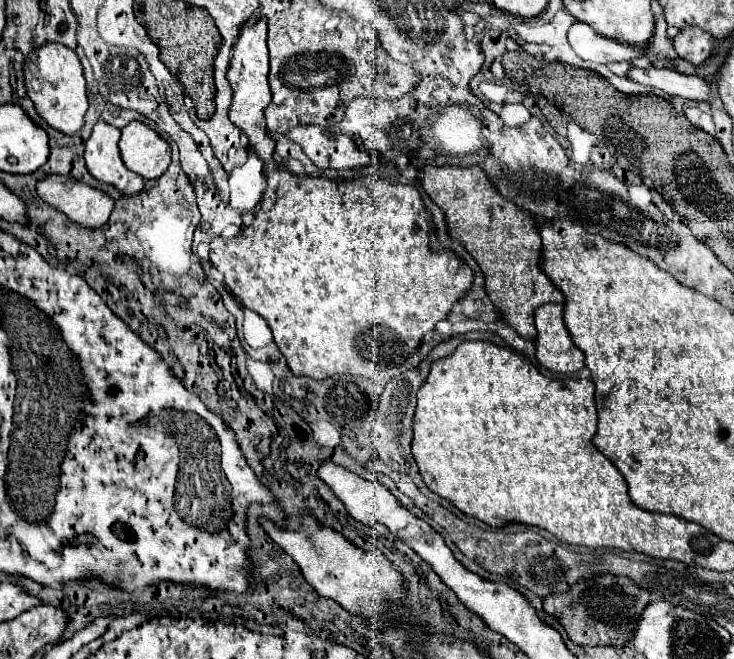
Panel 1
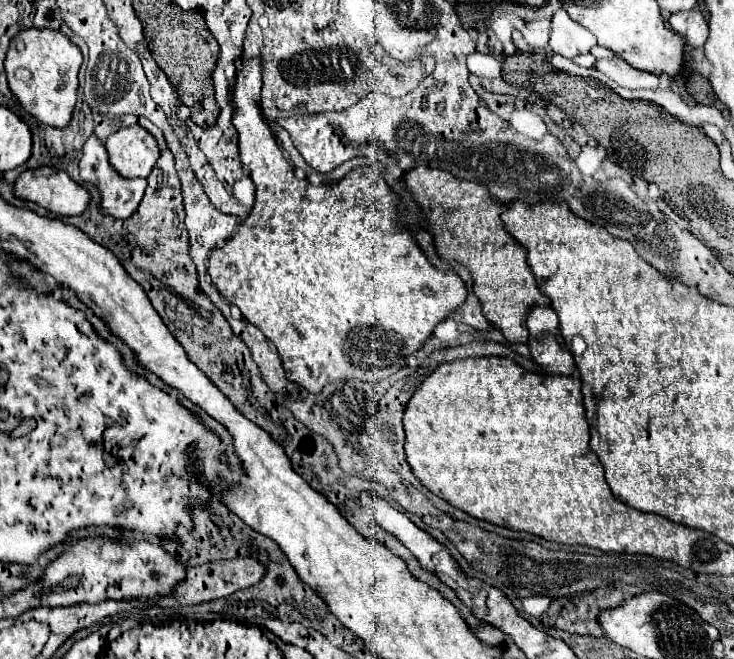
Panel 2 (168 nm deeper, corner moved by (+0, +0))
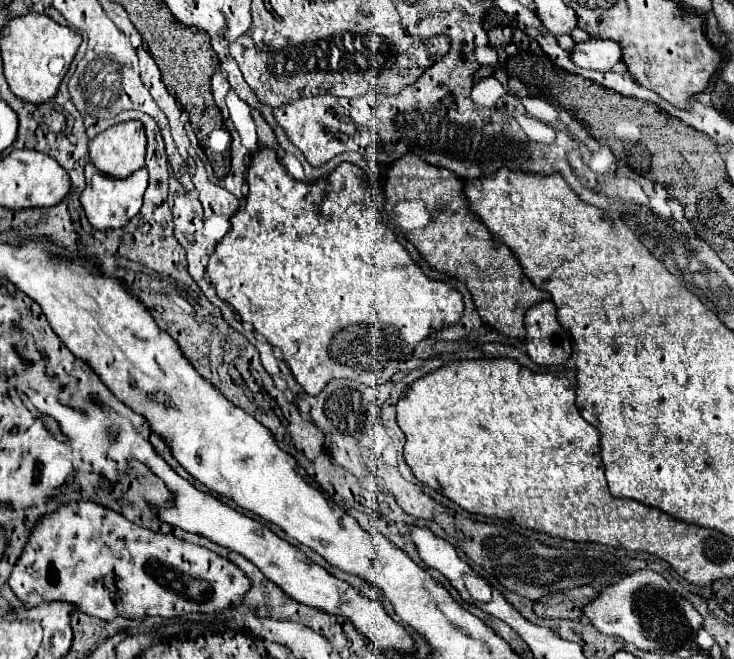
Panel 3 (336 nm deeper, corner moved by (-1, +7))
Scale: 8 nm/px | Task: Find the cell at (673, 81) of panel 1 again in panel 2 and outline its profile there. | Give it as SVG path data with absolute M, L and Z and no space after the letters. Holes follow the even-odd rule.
M598 59L596 69L626 89L656 89L656 85L660 85L658 73L634 69L624 59L612 59L612 61Z

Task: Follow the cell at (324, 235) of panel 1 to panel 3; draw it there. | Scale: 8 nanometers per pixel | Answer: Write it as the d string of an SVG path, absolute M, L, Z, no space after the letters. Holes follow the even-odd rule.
M267 148L259 150L259 154L253 156L249 170L247 170L247 184L249 184L249 194L245 198L247 204L245 204L245 208L237 210L237 214L233 214L233 218L229 220L231 230L221 238L221 242L215 246L214 252L209 256L207 276L217 290L217 296L223 302L227 302L229 306L233 306L233 310L241 316L241 322L249 322L253 326L253 330L259 332L261 336L265 336L265 340L273 348L281 350L283 360L291 368L297 384L307 394L313 394L313 396L319 394L325 388L325 384L333 378L349 378L349 380L357 380L365 386L381 386L381 370L385 370L385 366L389 366L389 360L409 360L417 342L421 342L423 338L431 336L433 332L437 332L441 328L459 324L461 314L463 314L463 298L449 284L429 280L421 272L421 268L411 260L407 250L397 242L393 230L381 220L381 216L377 212L377 204L369 194L363 170L359 170L357 166L353 166L349 162L343 162L328 176L326 187L324 180L306 183L309 184L293 180L287 174L287 170L279 164L273 150L267 150Z

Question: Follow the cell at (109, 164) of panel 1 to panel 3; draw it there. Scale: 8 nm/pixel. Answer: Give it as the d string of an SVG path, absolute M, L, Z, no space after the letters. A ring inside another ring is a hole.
M87 162L85 166L85 190L79 196L81 208L89 220L89 224L97 230L105 230L105 228L125 228L133 216L139 214L141 202L143 202L143 194L147 190L147 170L135 170L129 178L105 178L91 162Z

